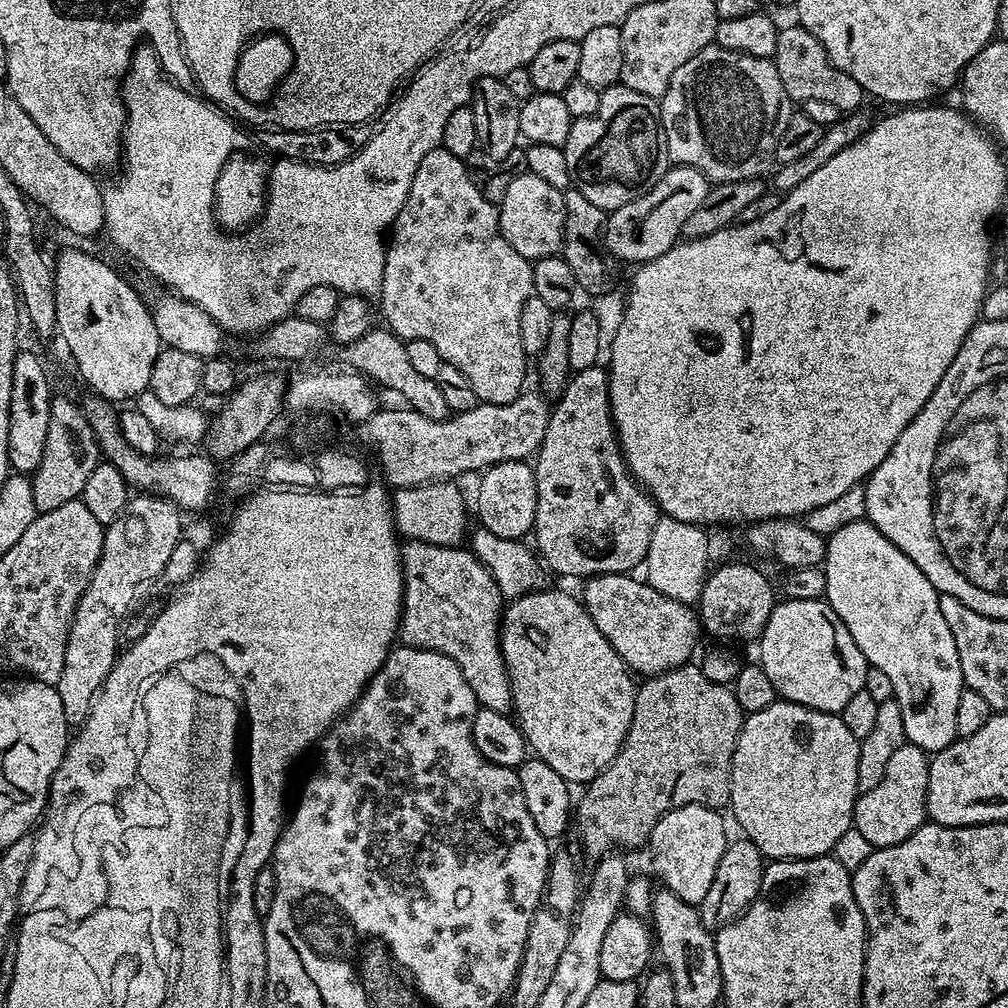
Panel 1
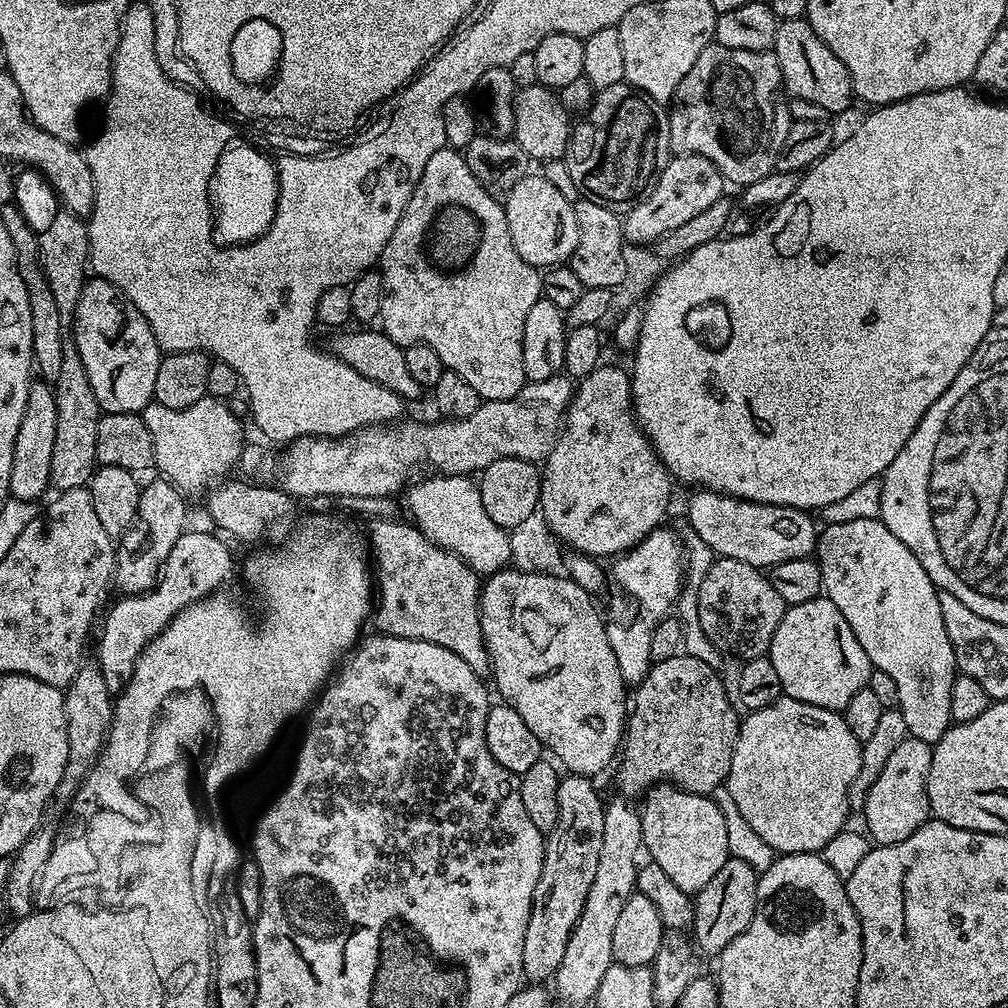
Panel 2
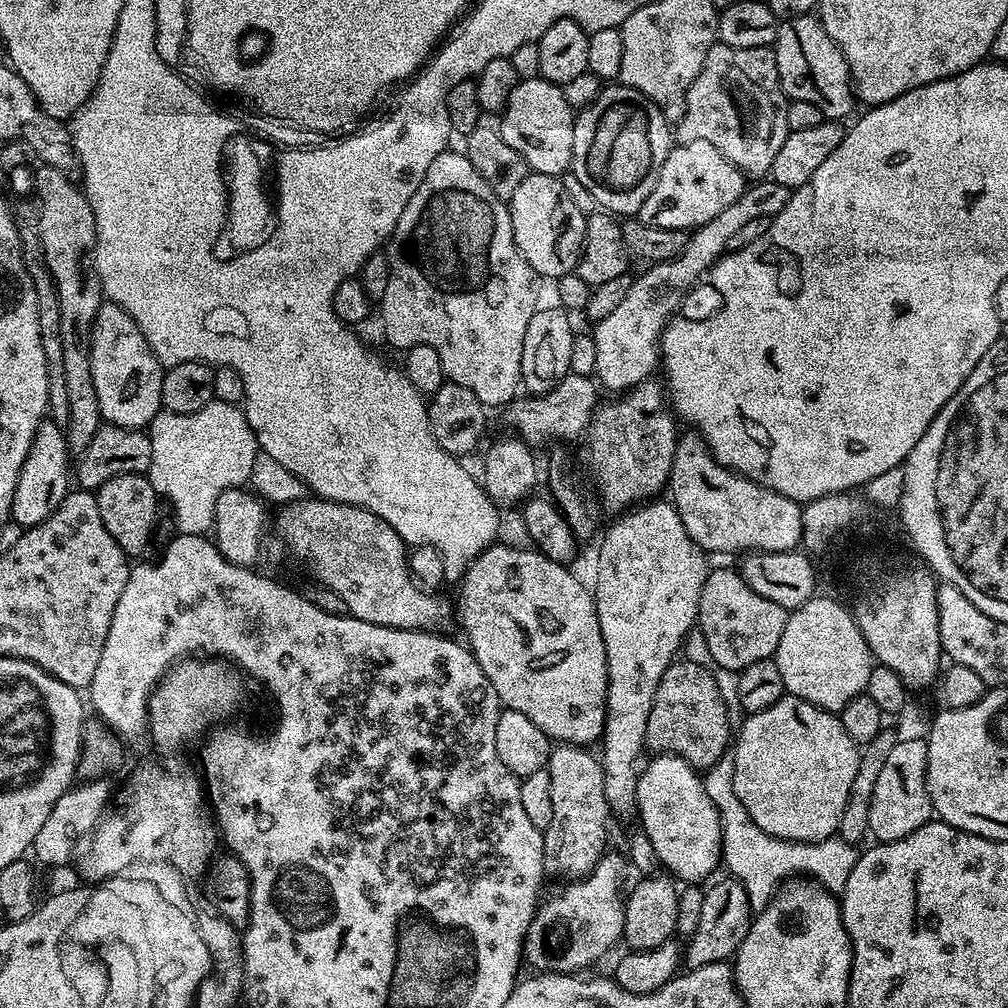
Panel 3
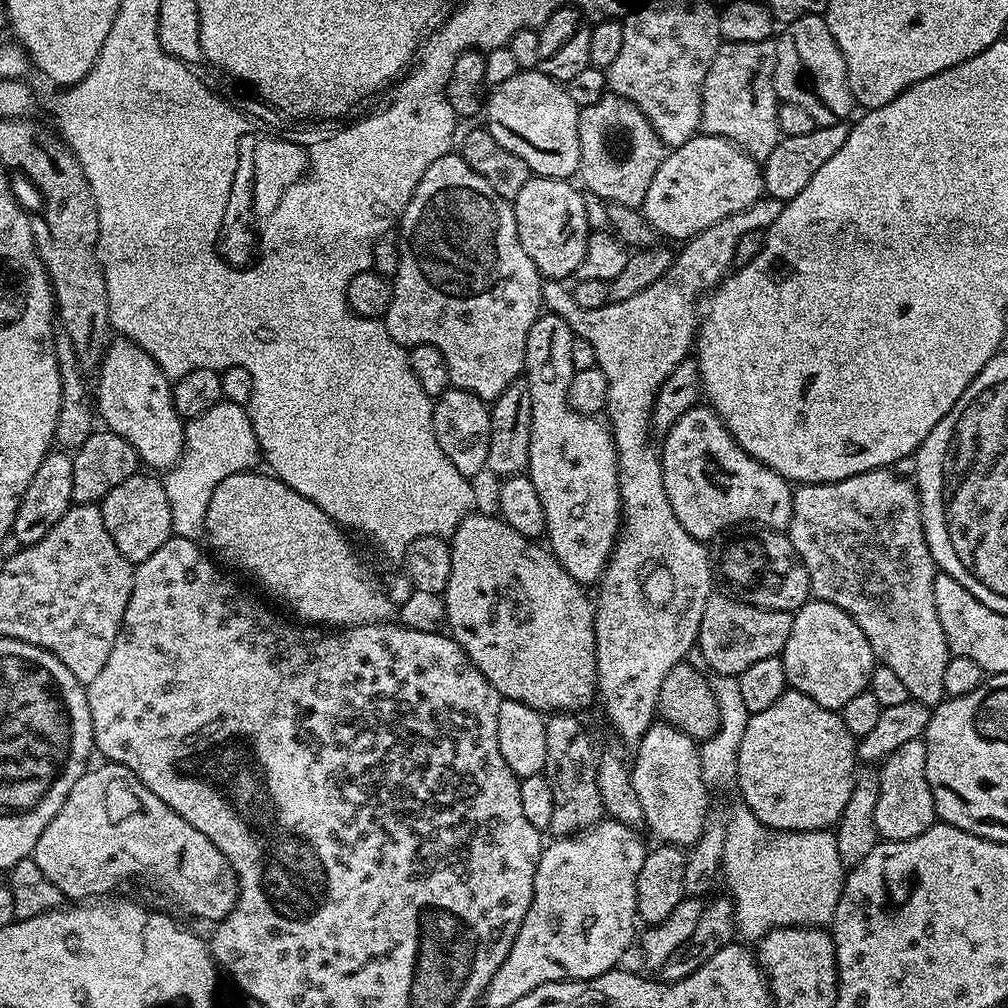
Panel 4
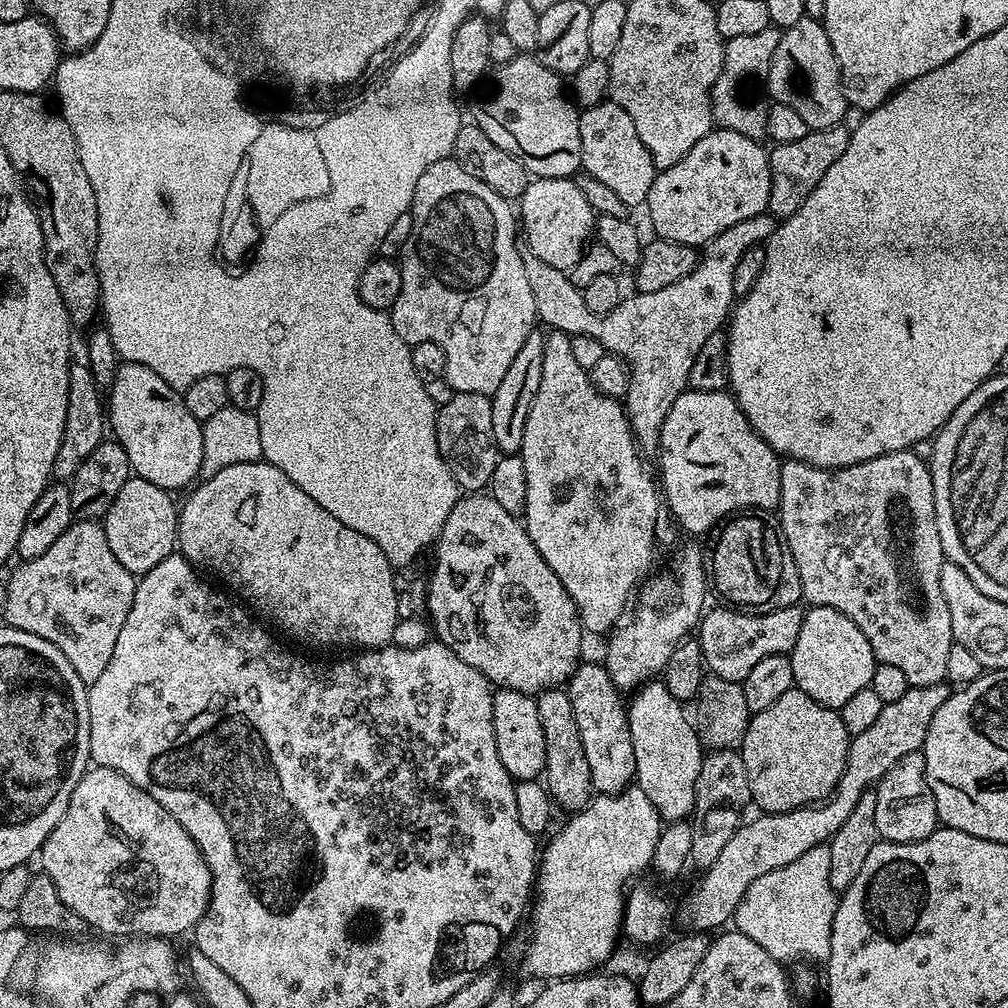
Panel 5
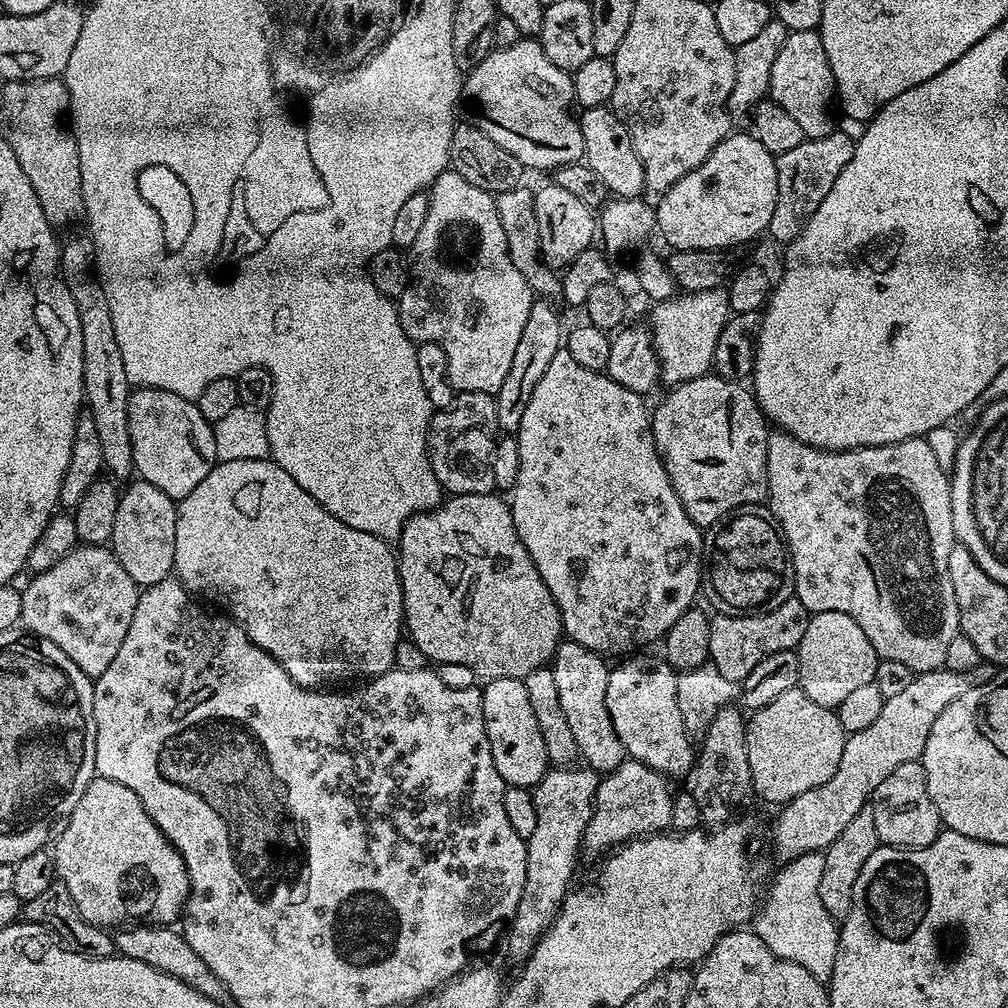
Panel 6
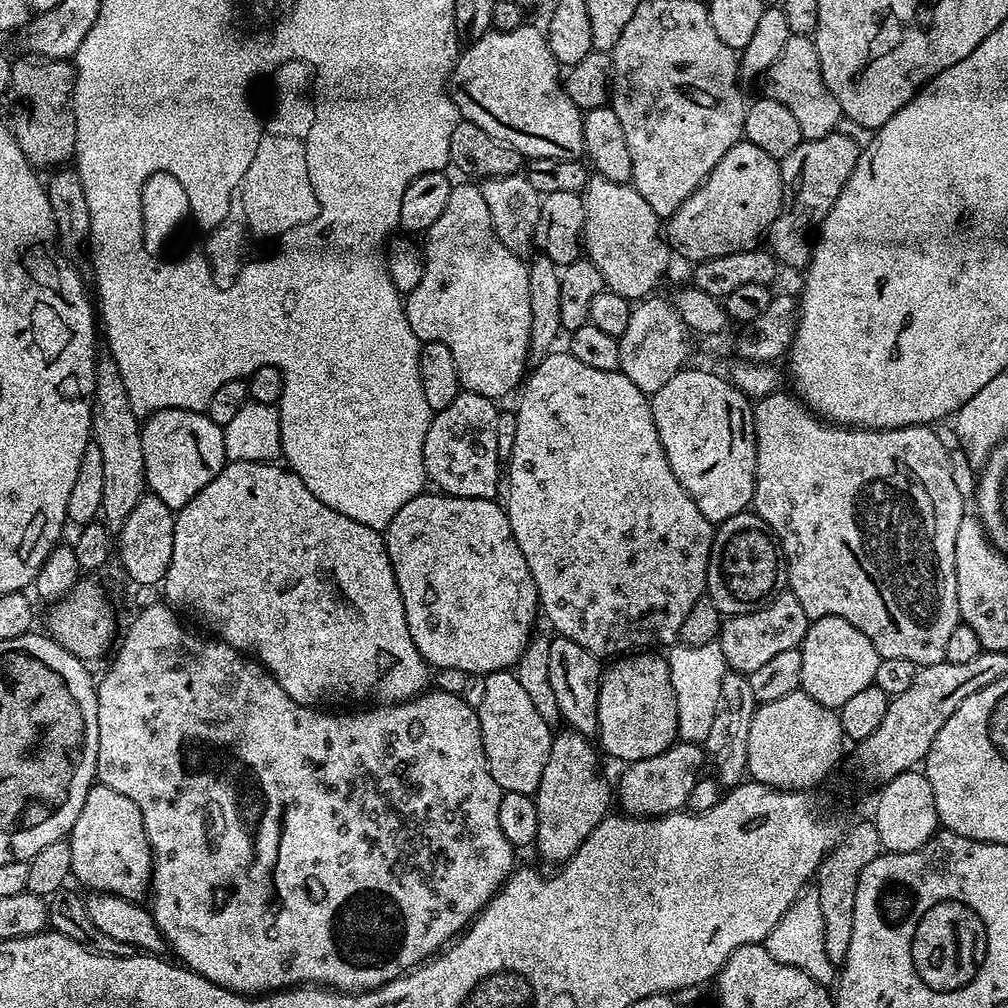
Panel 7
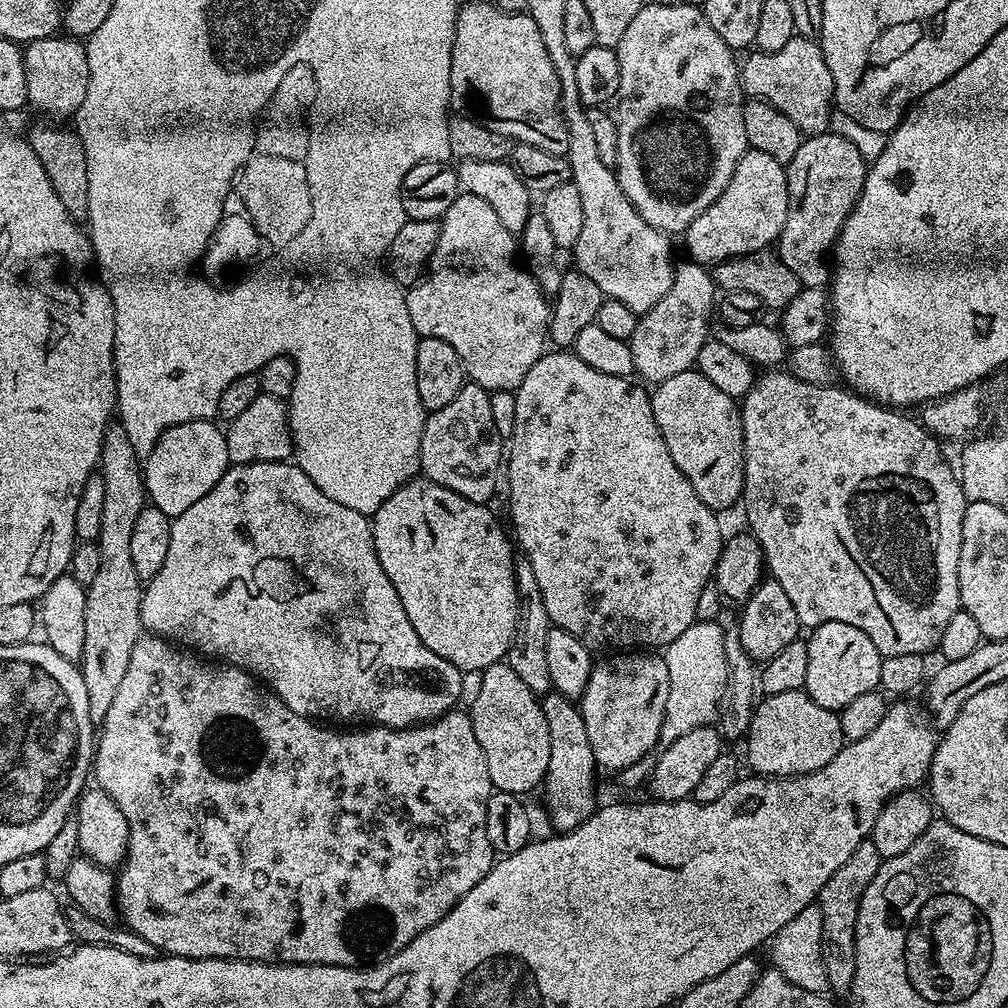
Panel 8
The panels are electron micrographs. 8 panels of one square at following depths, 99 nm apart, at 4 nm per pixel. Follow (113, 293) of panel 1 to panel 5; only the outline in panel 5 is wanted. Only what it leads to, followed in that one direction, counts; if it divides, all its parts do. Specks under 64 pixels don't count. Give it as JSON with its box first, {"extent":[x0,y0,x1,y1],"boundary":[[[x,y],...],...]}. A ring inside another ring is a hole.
{"extent":[106,362,201,490],"boundary":[[[124,362],[117,367],[106,392],[106,424],[116,443],[126,450],[133,473],[146,482],[169,490],[187,489],[201,475],[201,421],[186,410],[183,395],[158,378],[150,366]]]}

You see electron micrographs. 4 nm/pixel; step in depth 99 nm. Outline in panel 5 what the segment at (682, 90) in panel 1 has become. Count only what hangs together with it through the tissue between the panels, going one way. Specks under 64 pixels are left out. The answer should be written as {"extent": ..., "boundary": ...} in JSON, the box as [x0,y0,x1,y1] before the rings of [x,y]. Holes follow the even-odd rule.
{"extent":[712,26,781,141],"boundary":[[[770,26],[758,34],[730,38],[724,46],[724,61],[718,74],[718,82],[712,87],[712,115],[722,128],[738,130],[746,138],[763,141],[767,137],[766,118],[769,101],[766,99],[766,85],[770,62],[774,50],[778,50],[781,29]]]}

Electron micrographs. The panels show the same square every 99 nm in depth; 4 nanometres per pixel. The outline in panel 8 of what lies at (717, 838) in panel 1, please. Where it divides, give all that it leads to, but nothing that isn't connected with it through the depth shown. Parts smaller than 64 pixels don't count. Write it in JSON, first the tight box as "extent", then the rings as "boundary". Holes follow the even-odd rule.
{"extent":[578,650,670,770],"boundary":[[[632,650],[627,654],[612,654],[609,656],[612,656],[609,660],[597,659],[593,663],[590,682],[586,682],[586,690],[580,696],[578,707],[582,714],[582,722],[586,722],[586,734],[590,738],[590,750],[594,750],[594,758],[596,759],[597,765],[601,769],[616,768],[615,770],[623,770],[645,759],[649,755],[648,751],[652,747],[657,747],[660,744],[660,731],[662,730],[662,722],[666,714],[666,694],[670,694],[670,674],[666,670],[666,662],[664,661],[663,655],[660,654],[649,654],[644,650]]]}

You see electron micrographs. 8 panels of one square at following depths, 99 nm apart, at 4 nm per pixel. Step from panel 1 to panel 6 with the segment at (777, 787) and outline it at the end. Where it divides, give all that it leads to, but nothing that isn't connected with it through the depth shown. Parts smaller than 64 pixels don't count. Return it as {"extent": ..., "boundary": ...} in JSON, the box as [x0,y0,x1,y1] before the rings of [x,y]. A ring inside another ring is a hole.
{"extent":[746,686,846,804],"boundary":[[[799,686],[786,690],[770,706],[755,709],[746,721],[751,791],[766,803],[791,804],[798,794],[806,794],[806,790],[814,790],[814,786],[822,786],[834,778],[846,739],[842,722],[838,722],[835,710],[818,706]]]}

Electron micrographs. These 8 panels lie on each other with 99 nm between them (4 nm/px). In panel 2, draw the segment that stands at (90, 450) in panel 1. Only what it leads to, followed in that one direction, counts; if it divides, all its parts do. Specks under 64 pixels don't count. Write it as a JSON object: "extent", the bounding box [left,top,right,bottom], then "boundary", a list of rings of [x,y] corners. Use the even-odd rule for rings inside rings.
{"extent":[50,339,102,493],"boundary":[[[75,339],[64,341],[64,357],[54,391],[58,406],[58,434],[54,434],[54,462],[50,462],[50,478],[51,487],[61,493],[83,488],[91,480],[97,467],[98,422],[102,415],[98,398],[94,398],[94,390],[90,390],[90,378],[86,375],[86,366],[82,366]]]}

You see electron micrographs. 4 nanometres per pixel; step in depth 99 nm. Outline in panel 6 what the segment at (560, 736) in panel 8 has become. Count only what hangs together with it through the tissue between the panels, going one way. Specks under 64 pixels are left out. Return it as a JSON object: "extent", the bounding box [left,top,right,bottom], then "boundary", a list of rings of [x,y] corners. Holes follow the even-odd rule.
{"extent":[502,766,601,966],"boundary":[[[552,766],[547,774],[531,789],[534,798],[534,814],[538,814],[538,823],[534,825],[534,834],[526,841],[526,886],[522,890],[522,898],[518,898],[518,910],[510,921],[502,945],[508,951],[510,959],[516,966],[529,960],[532,951],[538,946],[540,939],[548,933],[548,927],[556,921],[556,916],[564,904],[564,897],[573,883],[572,875],[576,872],[576,858],[582,853],[586,826],[592,817],[592,808],[596,804],[596,791],[601,777],[587,766]]]}

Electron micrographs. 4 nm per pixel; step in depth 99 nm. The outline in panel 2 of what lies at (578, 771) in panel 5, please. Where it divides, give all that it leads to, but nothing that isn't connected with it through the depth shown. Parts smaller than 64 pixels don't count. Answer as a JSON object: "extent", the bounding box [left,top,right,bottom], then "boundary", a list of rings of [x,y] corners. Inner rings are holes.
{"extent":[522,774,605,982],"boundary":[[[564,774],[560,777],[558,822],[554,822],[554,830],[546,834],[542,874],[538,874],[538,886],[534,886],[530,922],[526,922],[526,942],[522,942],[522,970],[525,981],[528,982],[548,982],[555,977],[562,962],[562,954],[566,954],[566,942],[582,914],[582,906],[586,906],[586,894],[590,894],[590,885],[594,882],[595,871],[598,870],[598,854],[602,850],[605,801],[600,800],[600,792],[592,784],[595,783],[586,776]]]}

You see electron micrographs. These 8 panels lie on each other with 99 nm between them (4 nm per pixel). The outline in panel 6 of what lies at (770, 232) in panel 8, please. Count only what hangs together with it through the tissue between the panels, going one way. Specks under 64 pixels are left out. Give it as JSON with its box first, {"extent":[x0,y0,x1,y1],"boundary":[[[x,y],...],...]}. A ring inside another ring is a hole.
{"extent":[654,131,778,252],"boundary":[[[733,131],[725,140],[718,142],[718,146],[714,146],[710,158],[706,158],[706,162],[702,162],[702,166],[690,170],[690,174],[686,174],[682,178],[678,178],[678,182],[674,182],[674,186],[670,186],[657,200],[660,201],[655,201],[654,204],[656,228],[658,232],[664,235],[665,242],[670,246],[669,249],[677,252],[685,252],[686,250],[715,252],[717,250],[736,248],[739,244],[744,244],[747,240],[754,239],[759,232],[761,234],[767,233],[768,227],[770,226],[770,218],[774,218],[774,206],[778,202],[778,170],[776,169],[776,157],[773,156],[770,150],[766,150],[766,146],[762,146],[762,142],[758,142],[758,138],[754,138],[747,131]]]}

